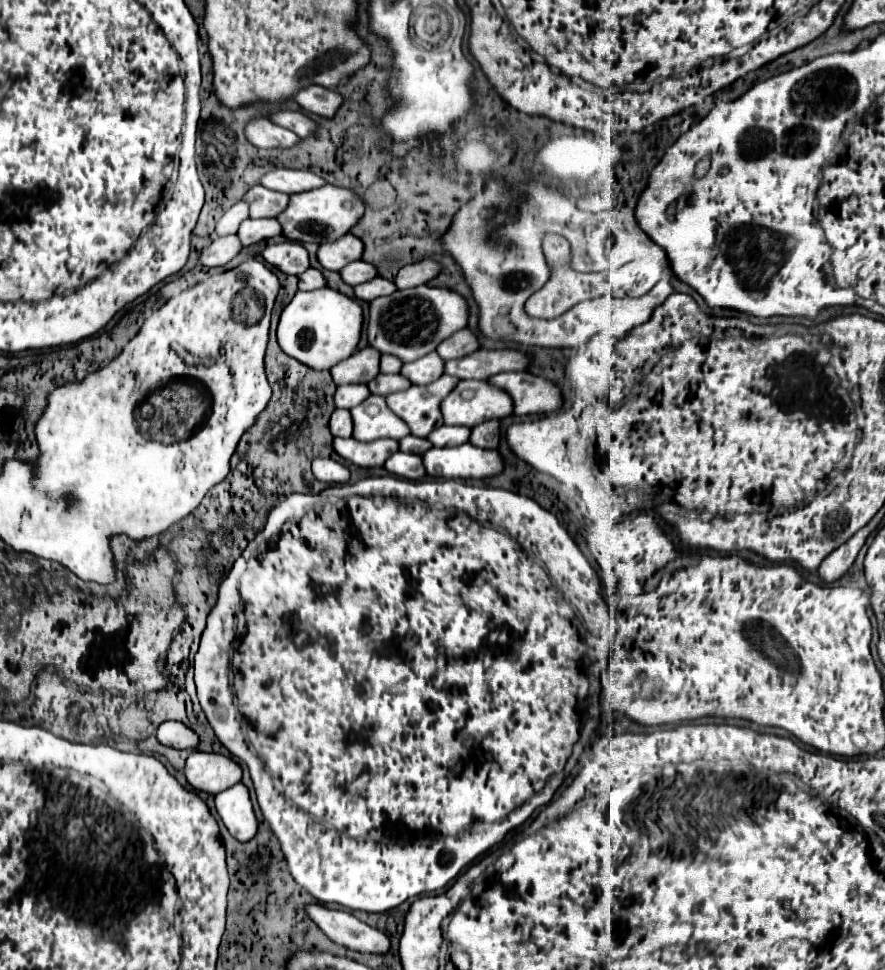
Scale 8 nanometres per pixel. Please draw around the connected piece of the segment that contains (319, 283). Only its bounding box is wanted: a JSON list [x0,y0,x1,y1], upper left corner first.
[298,268,324,290]

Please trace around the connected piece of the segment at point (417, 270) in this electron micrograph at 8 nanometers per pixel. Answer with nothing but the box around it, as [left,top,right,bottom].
[394,260,440,288]

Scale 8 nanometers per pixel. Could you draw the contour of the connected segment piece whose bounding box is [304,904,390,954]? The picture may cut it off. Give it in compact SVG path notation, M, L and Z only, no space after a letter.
M306 904L304 910L328 938L350 950L384 954L390 948L390 940L386 934L360 922L350 912L330 910L322 904Z

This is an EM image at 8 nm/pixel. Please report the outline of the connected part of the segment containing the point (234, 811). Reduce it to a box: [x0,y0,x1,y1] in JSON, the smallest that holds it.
[214,782,258,842]

